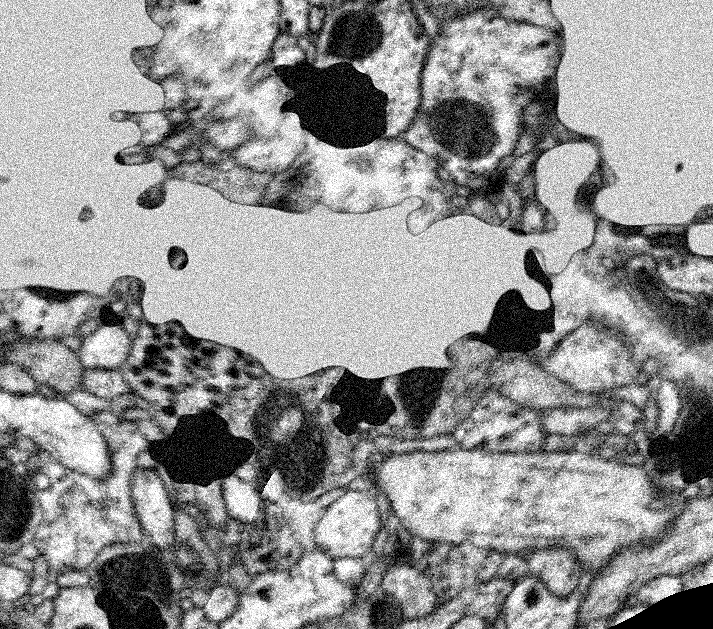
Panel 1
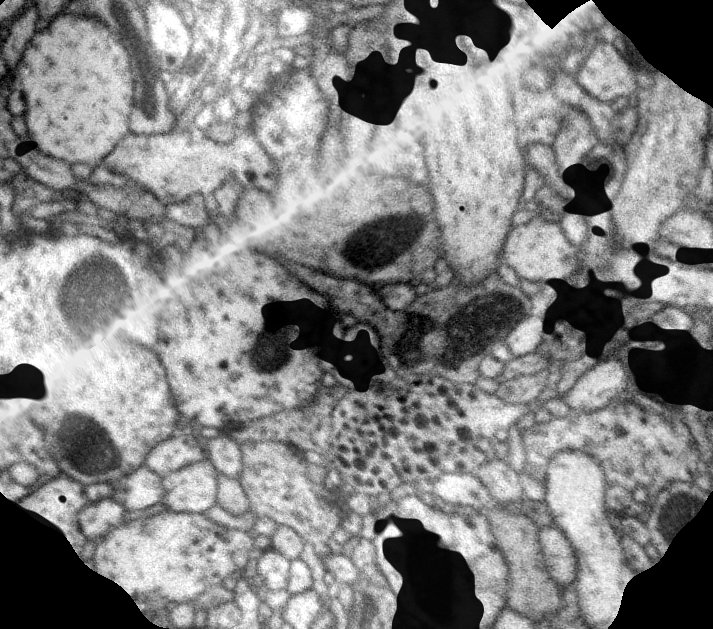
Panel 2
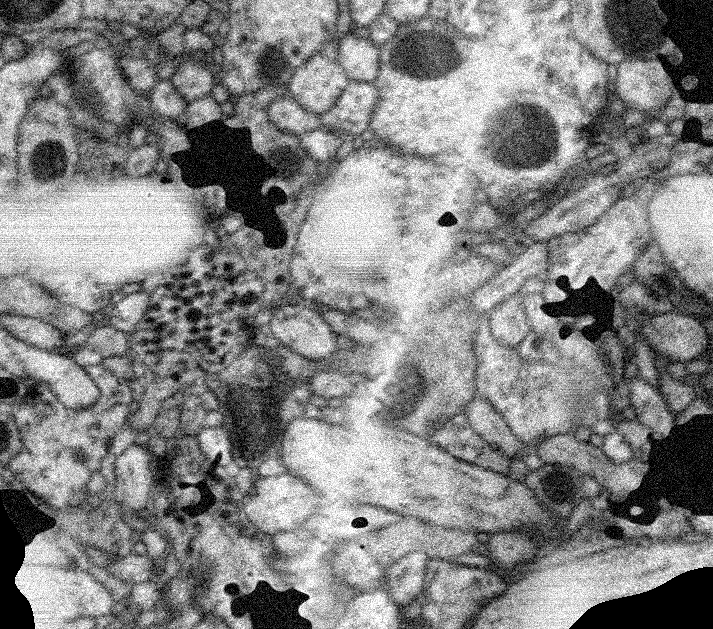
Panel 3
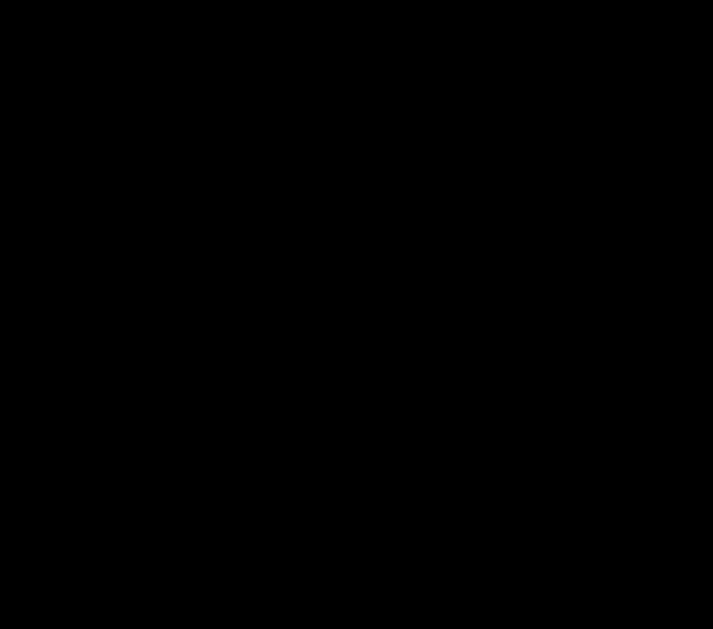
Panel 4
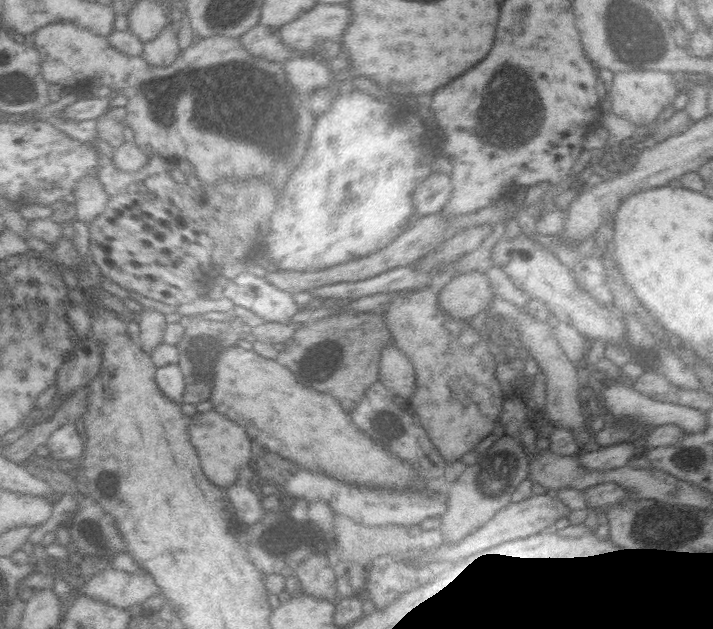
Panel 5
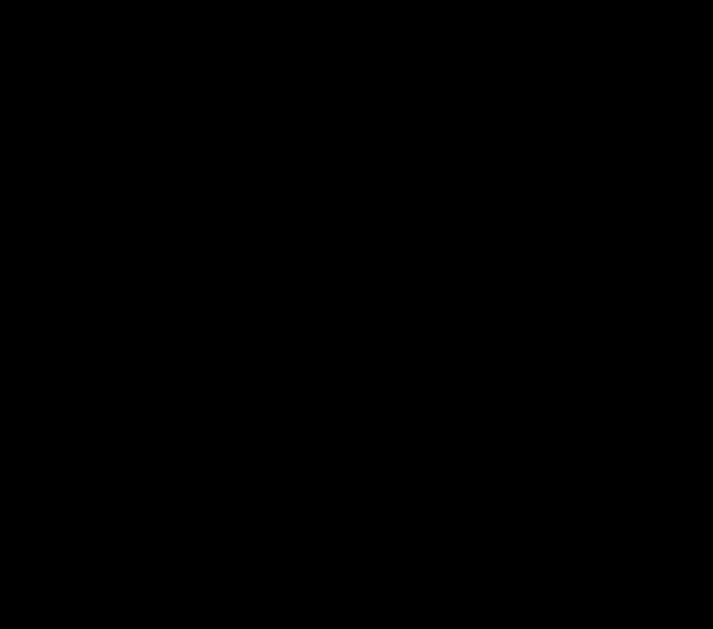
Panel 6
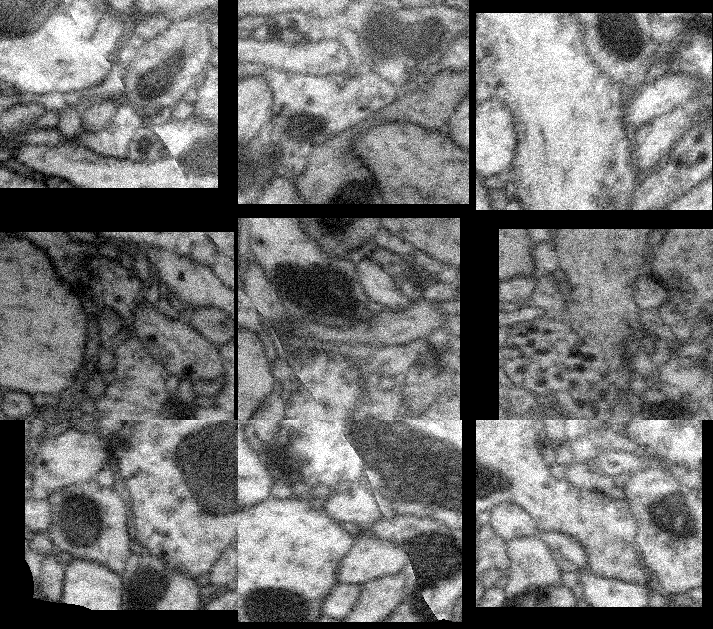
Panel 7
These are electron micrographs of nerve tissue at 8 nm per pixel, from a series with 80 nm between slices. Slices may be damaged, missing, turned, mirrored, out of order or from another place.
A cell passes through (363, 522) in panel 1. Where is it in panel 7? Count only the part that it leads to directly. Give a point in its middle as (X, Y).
(485, 141)

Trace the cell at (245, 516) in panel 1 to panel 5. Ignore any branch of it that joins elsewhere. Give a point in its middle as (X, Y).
(169, 380)

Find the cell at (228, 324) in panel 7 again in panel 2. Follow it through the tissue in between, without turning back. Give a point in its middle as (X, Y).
(255, 210)

